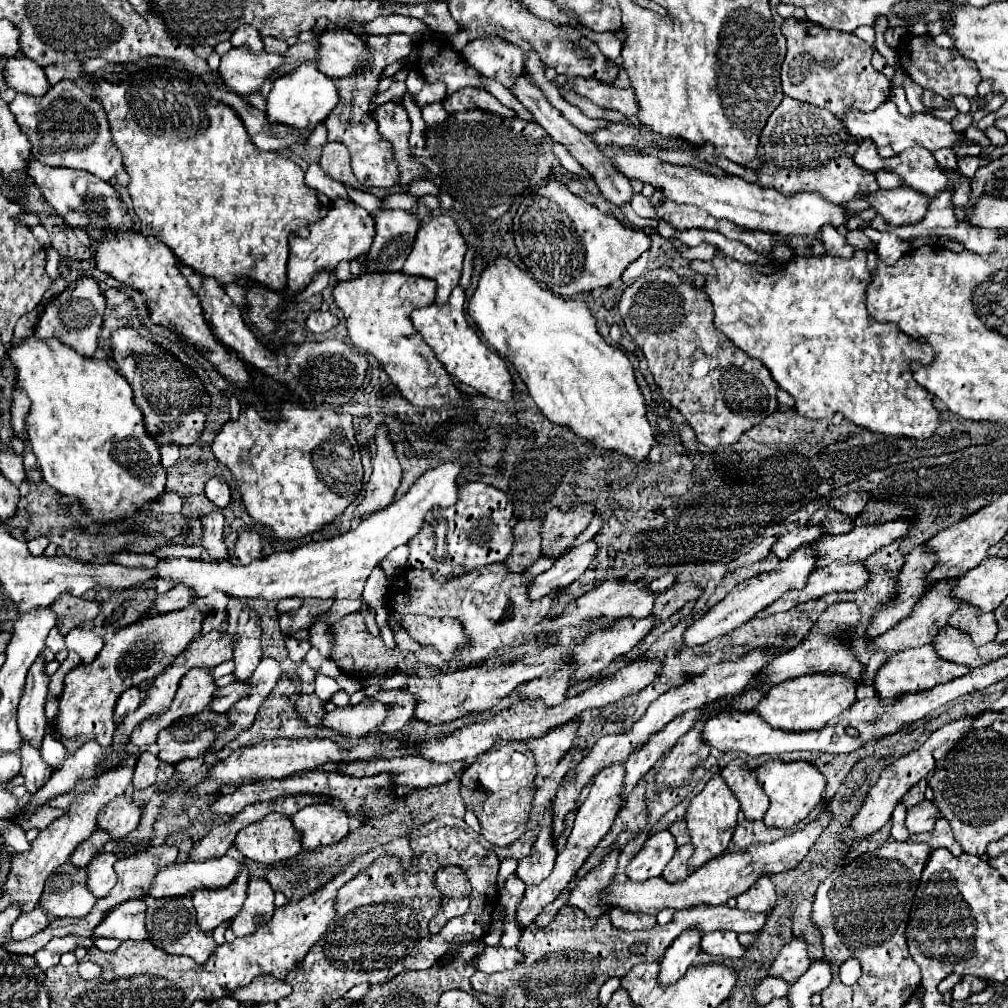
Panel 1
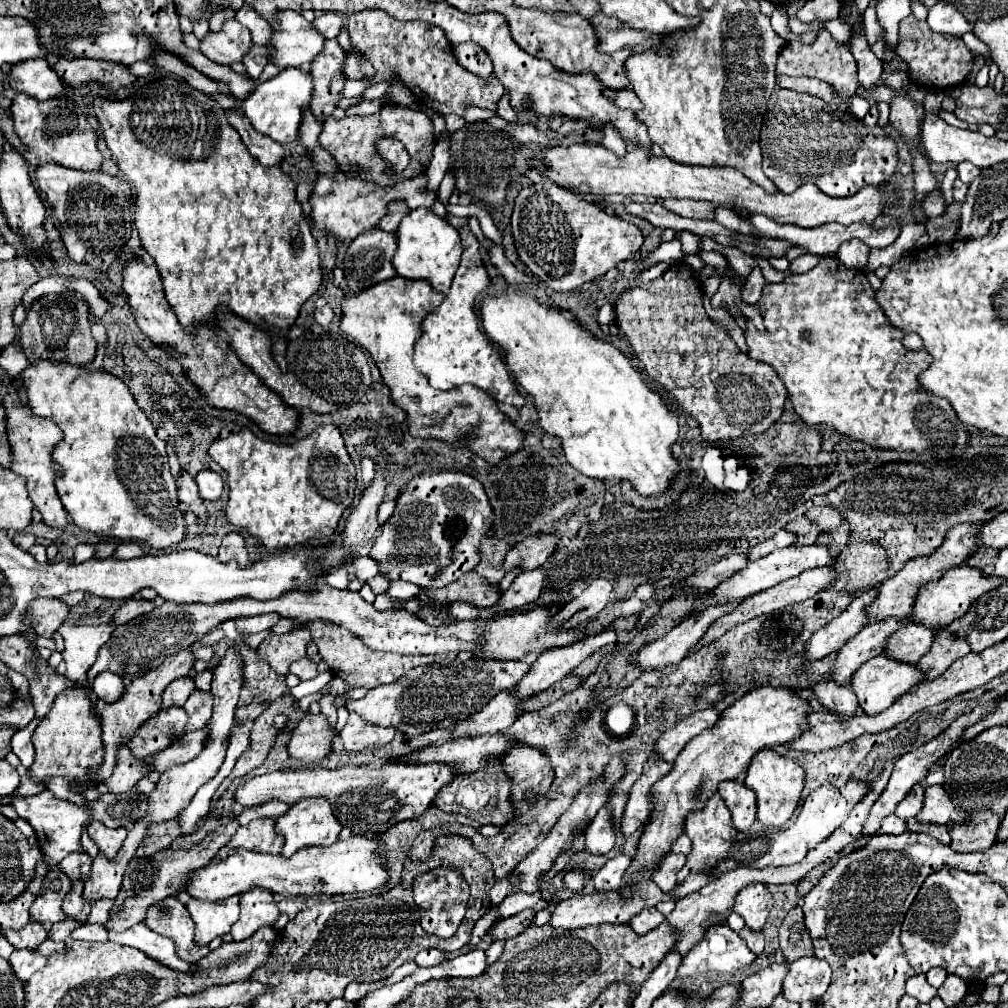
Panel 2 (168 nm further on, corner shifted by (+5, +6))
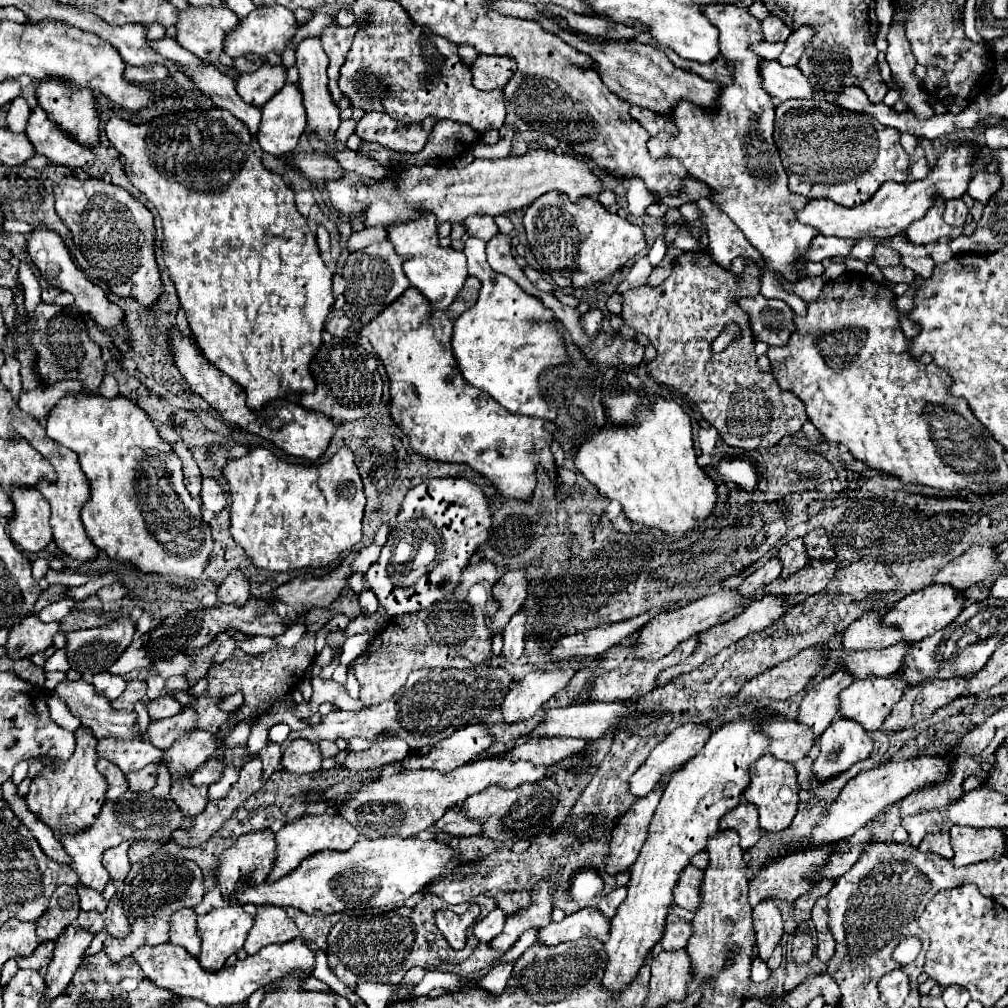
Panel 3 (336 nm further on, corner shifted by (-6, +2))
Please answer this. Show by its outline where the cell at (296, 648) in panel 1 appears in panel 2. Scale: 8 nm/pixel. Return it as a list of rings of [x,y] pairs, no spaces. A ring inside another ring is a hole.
[[[304,657],[302,661],[292,663],[292,665],[290,665],[290,673],[298,675],[302,681],[306,681],[306,679],[314,679],[314,677],[318,675],[318,671],[316,671],[316,663],[314,663],[310,657]]]

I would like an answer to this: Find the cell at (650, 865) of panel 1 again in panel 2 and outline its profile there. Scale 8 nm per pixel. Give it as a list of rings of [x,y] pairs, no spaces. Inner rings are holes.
[[[620,853],[618,857],[610,859],[596,875],[594,875],[594,891],[616,891],[622,887],[622,875],[626,873],[628,865],[632,863],[632,857]]]

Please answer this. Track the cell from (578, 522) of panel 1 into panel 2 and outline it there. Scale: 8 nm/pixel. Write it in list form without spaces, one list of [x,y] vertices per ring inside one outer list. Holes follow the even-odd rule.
[[[552,535],[542,537],[528,537],[516,547],[512,547],[504,559],[504,571],[510,573],[512,569],[520,571],[532,571],[546,563],[546,559],[552,555],[558,539]]]

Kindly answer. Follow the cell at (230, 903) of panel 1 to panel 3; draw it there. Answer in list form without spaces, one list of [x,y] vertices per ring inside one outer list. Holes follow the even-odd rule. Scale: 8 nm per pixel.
[[[225,905],[219,909],[211,909],[205,915],[199,915],[199,963],[209,971],[221,969],[225,965],[225,959],[243,947],[251,925],[253,917],[243,911],[241,905]]]

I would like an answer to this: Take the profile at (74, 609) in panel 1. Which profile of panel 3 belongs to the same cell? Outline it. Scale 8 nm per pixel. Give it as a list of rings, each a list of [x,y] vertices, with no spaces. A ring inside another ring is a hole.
[[[37,615],[25,617],[13,631],[7,641],[7,655],[11,659],[31,657],[37,651],[43,651],[53,645],[53,635],[61,629],[59,621],[43,623]]]

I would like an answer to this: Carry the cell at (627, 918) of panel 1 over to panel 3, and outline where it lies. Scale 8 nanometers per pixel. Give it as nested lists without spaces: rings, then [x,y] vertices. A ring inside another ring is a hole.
[[[669,913],[669,915],[667,915],[667,921],[665,921],[663,937],[661,937],[659,945],[661,945],[661,949],[665,949],[665,951],[683,949],[683,947],[687,947],[689,935],[691,935],[689,921],[677,917],[675,913]]]

